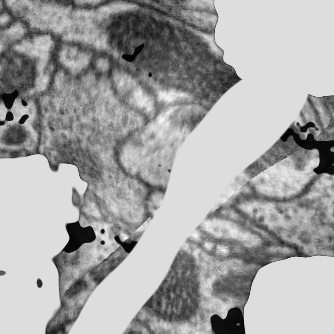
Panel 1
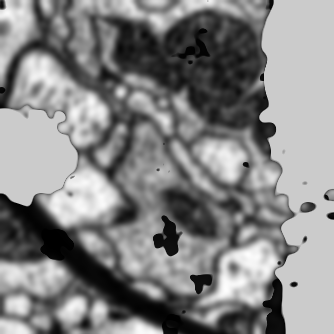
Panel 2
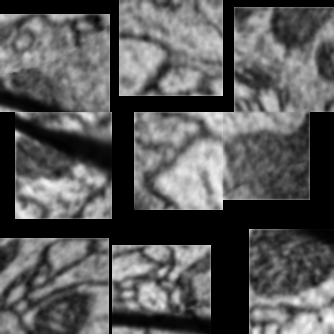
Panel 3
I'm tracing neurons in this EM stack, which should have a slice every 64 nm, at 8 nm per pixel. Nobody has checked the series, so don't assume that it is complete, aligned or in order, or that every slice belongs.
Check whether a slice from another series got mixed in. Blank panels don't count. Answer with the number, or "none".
none

